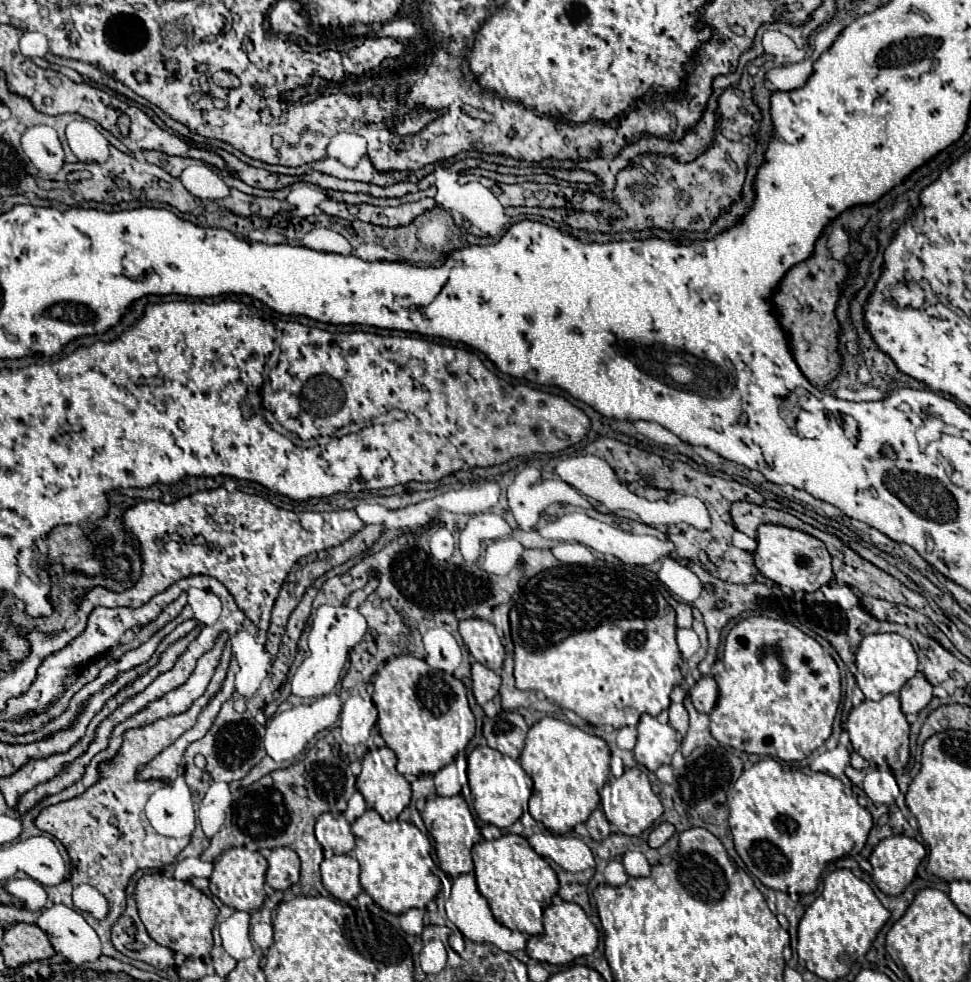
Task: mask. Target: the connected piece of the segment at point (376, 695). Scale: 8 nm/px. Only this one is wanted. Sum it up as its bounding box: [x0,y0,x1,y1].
[373,654,475,774]

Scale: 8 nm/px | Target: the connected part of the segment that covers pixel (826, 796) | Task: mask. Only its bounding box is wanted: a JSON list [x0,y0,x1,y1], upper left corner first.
[727,758,873,894]

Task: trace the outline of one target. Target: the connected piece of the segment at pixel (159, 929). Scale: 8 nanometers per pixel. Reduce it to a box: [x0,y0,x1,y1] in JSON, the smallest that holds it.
[135,874,219,958]

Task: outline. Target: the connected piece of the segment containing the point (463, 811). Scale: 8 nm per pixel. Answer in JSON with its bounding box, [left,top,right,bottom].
[421,796,481,876]

